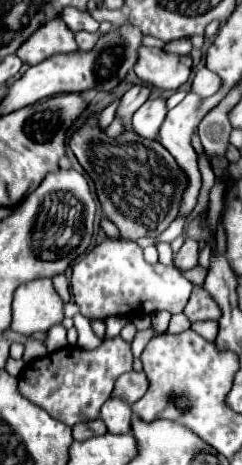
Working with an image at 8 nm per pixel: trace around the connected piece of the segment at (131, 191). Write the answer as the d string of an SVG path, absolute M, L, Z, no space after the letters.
M92 115L76 129L76 133L72 133L70 149L92 177L102 213L120 229L124 239L136 241L146 237L152 227L168 227L178 217L188 187L188 175L160 141L146 139L132 129L126 129L112 139L100 129L98 115Z

